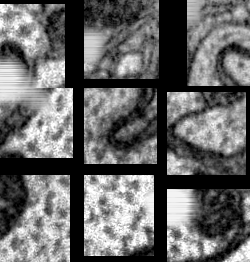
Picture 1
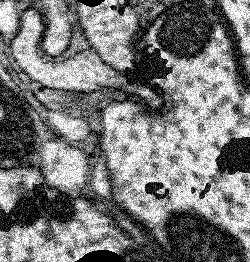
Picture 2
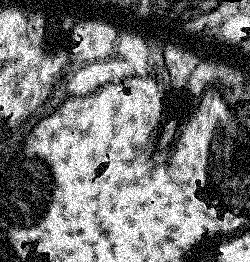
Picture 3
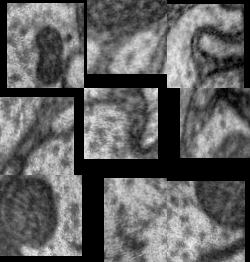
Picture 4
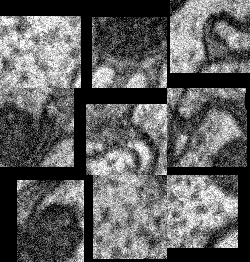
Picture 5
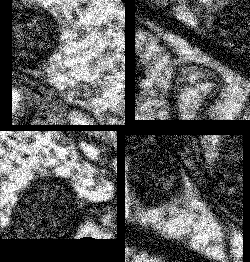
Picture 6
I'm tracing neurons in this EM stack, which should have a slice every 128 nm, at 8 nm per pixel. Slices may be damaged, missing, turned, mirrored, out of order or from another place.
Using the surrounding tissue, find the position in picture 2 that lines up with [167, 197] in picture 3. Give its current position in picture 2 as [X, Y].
[203, 94]

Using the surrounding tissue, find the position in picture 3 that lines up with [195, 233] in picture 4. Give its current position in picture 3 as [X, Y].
[205, 217]

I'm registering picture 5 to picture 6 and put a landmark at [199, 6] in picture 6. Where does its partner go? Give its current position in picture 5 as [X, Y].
[118, 77]

